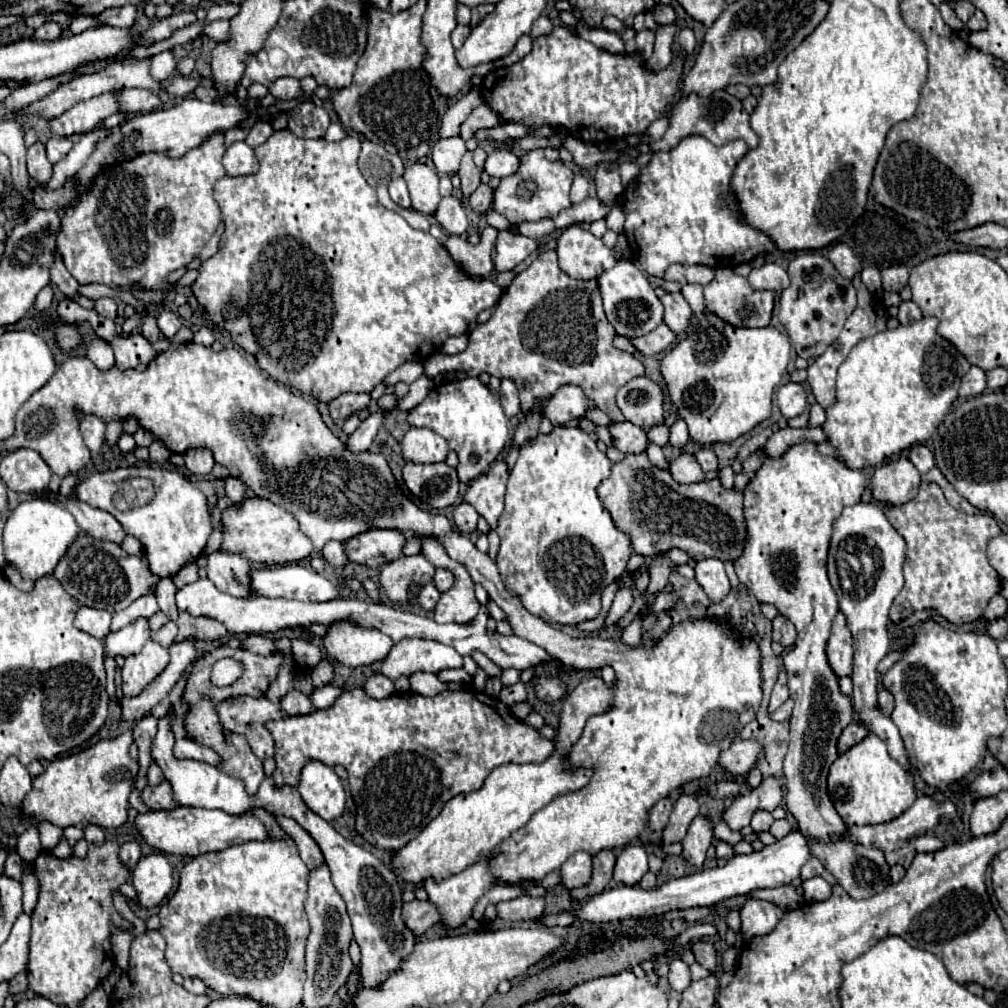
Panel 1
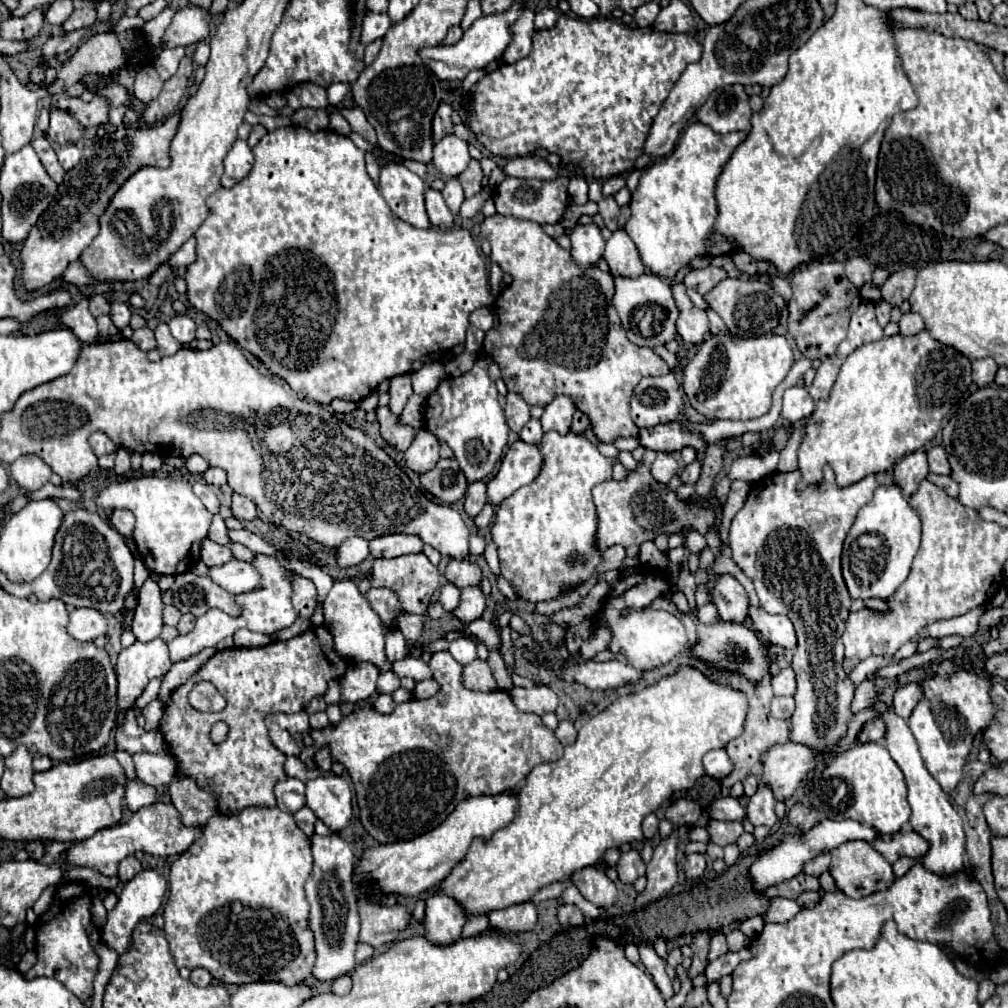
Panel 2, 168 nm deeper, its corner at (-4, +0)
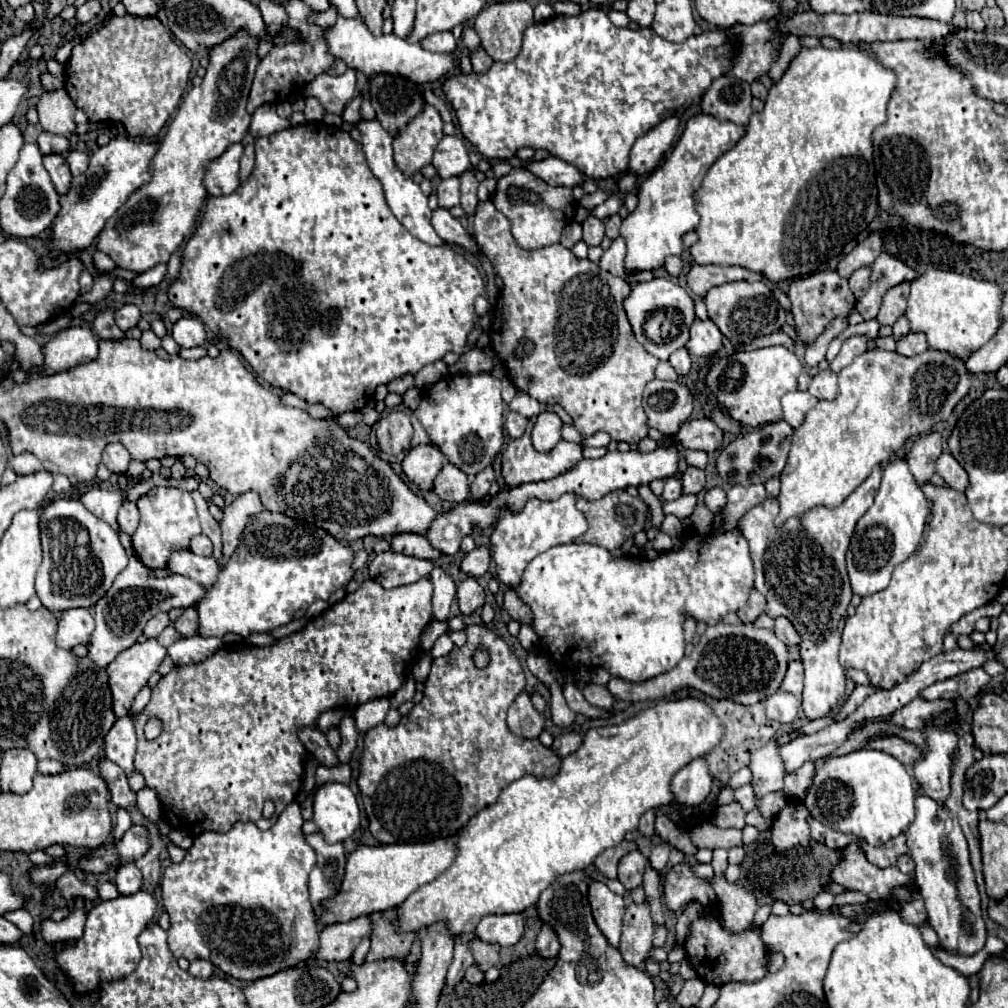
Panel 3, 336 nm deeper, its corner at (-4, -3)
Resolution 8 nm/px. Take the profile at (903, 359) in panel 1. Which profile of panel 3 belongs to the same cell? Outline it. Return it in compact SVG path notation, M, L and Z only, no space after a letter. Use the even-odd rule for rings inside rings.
M868 349L866 353L858 355L852 365L840 371L838 381L838 397L832 401L818 401L818 405L806 413L804 423L792 435L790 455L780 475L780 513L776 517L776 525L782 525L788 517L806 513L816 505L840 505L844 497L848 497L848 493L852 493L868 477L868 473L872 473L876 465L886 465L894 461L908 439L926 435L934 429L936 423L946 421L956 403L970 389L970 375L964 361L936 349L926 349L924 353L914 357L904 357L896 351Z

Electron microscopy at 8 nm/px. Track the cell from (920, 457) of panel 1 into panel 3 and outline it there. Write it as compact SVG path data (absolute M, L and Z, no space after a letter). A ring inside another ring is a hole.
M942 453L936 461L936 473L946 481L948 487L964 491L968 487L968 475L950 453Z

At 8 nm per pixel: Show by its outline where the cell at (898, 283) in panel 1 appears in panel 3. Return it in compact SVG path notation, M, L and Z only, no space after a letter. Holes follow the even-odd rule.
M908 281L900 283L900 285L894 285L892 289L886 291L886 295L882 299L880 313L876 317L880 321L880 325L894 325L896 319L900 315L904 315L908 293L910 293L910 283Z

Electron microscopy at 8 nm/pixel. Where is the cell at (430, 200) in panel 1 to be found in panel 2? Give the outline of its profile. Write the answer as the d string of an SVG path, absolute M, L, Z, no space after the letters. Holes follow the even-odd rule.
M428 188L428 192L426 192L426 212L428 212L432 226L436 226L440 230L448 230L454 226L454 214L448 210L442 194L432 188Z

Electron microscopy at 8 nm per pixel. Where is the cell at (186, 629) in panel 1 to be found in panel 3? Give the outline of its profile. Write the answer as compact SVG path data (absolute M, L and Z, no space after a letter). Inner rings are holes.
M186 609L180 619L174 623L176 631L182 635L182 637L194 637L198 633L198 613L196 609Z

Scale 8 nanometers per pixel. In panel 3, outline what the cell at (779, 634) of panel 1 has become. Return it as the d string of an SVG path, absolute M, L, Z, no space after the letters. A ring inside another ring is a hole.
M778 617L774 623L774 633L780 641L784 641L788 647L794 647L800 643L800 635L796 633L796 629L792 627L792 623L786 617Z

